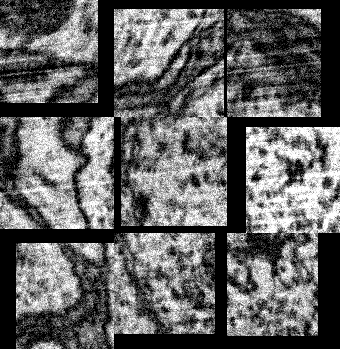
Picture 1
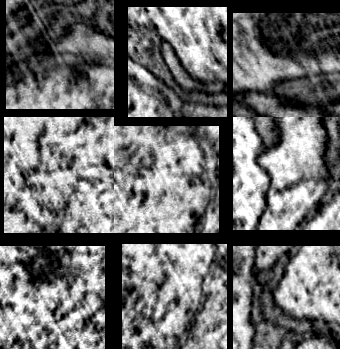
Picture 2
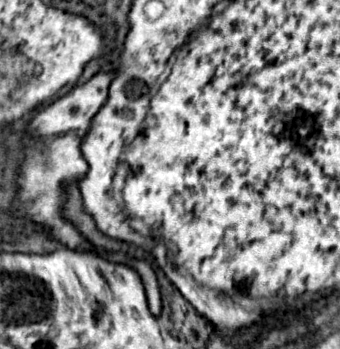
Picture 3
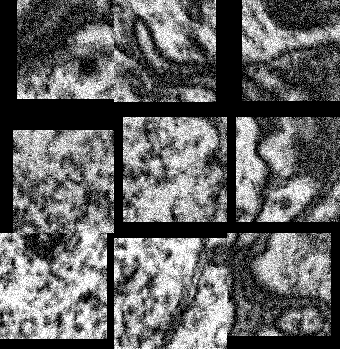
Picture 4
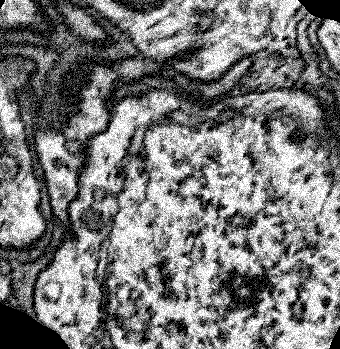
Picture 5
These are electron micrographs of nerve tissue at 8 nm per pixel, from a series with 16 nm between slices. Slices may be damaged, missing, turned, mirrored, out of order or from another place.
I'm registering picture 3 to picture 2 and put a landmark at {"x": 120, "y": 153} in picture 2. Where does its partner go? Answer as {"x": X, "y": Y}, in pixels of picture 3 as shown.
{"x": 202, "y": 214}

